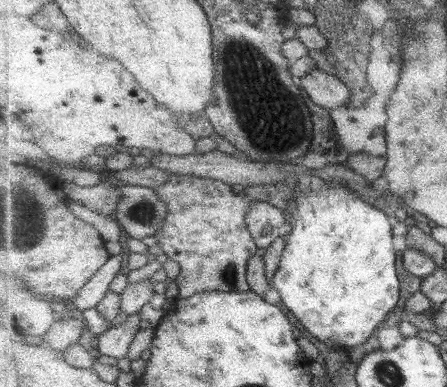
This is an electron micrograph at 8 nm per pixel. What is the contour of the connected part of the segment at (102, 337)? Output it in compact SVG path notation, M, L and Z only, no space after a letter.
M135 313L119 326L107 329L106 333L101 333L94 342L94 346L100 355L107 355L118 359L128 357L128 349L132 341L136 339L136 333L142 329L145 323L140 320L140 315Z

